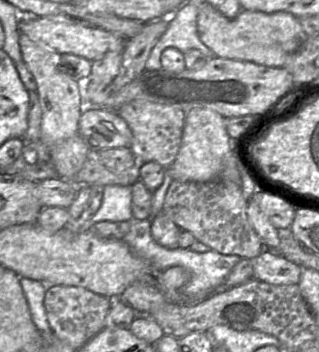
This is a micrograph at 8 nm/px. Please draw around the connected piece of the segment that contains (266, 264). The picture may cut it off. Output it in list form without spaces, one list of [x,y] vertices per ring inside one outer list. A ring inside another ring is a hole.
[[[264,249],[263,252],[252,260],[254,279],[274,285],[299,284],[303,268],[288,260],[281,254]]]

